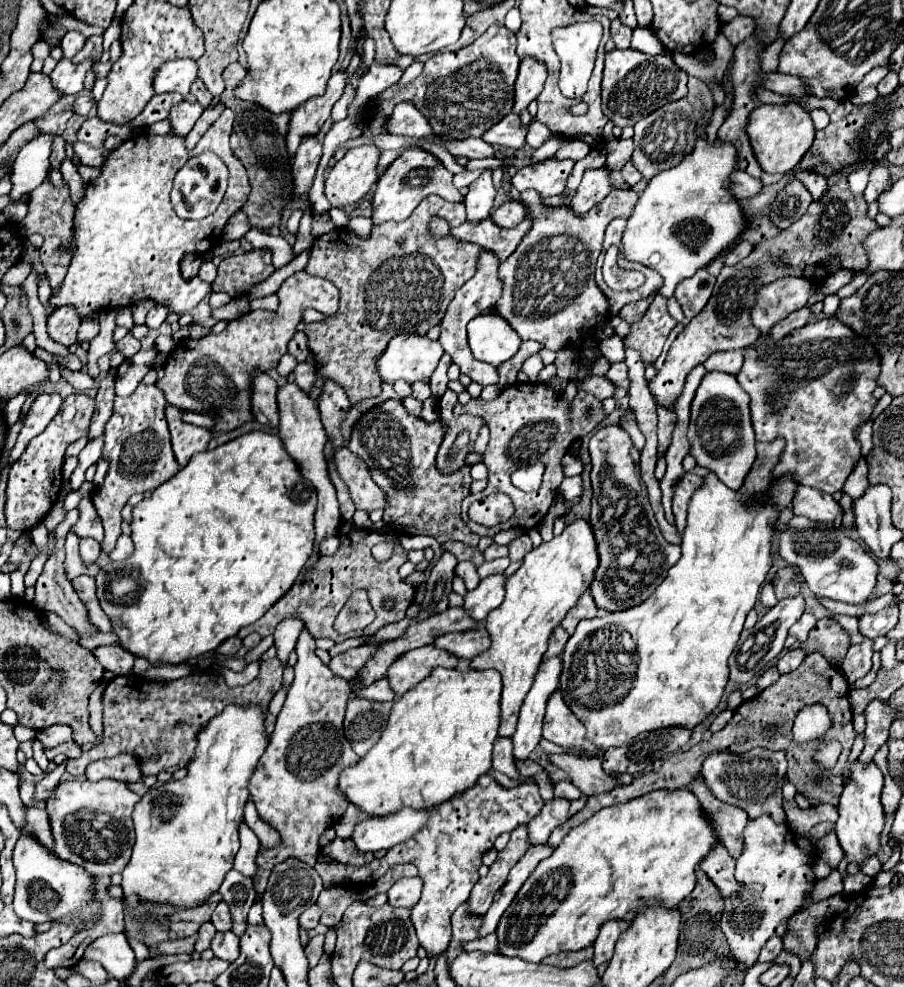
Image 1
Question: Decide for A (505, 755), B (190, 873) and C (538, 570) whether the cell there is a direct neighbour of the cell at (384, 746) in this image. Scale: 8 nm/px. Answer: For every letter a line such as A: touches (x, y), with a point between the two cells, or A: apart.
A: touches (492, 752)
B: apart
C: touches (500, 692)

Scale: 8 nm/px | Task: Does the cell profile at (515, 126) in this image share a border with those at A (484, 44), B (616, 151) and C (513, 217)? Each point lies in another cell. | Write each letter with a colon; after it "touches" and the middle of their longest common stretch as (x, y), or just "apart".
A: touches (495, 123)
B: apart
C: apart

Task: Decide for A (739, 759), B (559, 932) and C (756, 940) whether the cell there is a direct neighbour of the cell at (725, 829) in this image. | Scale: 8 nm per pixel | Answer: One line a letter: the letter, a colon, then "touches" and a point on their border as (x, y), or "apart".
A: touches (722, 800)
B: touches (705, 812)
C: touches (743, 839)

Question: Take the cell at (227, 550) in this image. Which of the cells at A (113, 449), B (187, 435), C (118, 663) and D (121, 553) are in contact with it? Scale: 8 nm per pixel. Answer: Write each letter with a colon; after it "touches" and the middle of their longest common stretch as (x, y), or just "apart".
A: touches (166, 480)
B: touches (191, 456)
C: touches (128, 651)
D: touches (130, 554)

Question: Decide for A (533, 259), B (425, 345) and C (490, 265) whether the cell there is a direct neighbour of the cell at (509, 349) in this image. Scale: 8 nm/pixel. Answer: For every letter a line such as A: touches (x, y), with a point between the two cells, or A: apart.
A: touches (510, 325)
B: apart
C: touches (471, 349)

